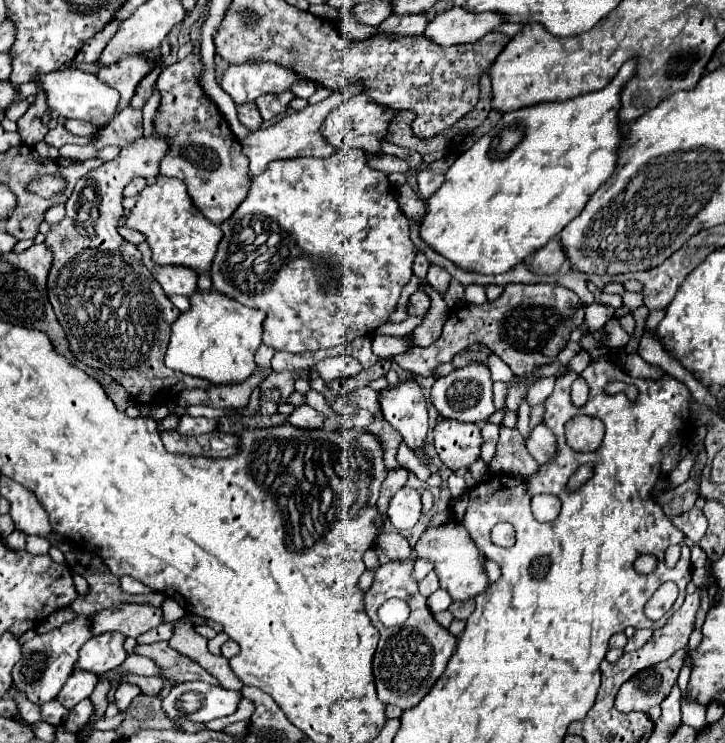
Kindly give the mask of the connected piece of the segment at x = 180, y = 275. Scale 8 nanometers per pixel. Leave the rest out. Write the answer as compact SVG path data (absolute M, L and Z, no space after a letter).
M140 243L138 249L142 251L142 261L154 275L154 279L162 285L164 293L170 295L190 295L196 289L198 273L194 269L186 269L184 265L154 265L150 257L150 247Z

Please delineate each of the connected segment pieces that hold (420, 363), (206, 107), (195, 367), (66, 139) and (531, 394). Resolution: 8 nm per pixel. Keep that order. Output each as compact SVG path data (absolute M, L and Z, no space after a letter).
M506 285L504 293L496 301L486 301L484 305L464 303L456 311L450 311L440 339L430 347L414 347L408 353L396 355L394 359L404 371L428 377L436 365L452 361L452 357L462 349L474 343L484 343L496 355L500 355L506 365L510 365L514 375L528 375L534 365L552 363L556 353L568 343L572 333L572 313L578 305L584 305L578 295L560 285Z
M196 51L184 61L164 67L158 77L156 87L162 91L162 103L154 115L154 123L158 133L170 137L170 151L160 163L160 173L184 181L188 195L202 215L220 225L224 219L230 219L238 205L248 197L252 179L248 175L248 161L236 135L230 131L218 107L198 85L200 71L200 51Z
M196 289L188 301L190 309L180 313L172 325L166 367L208 379L216 385L234 385L248 379L256 369L254 353L262 343L262 321L266 313L238 305L238 301L232 297L222 297L222 293L216 289L206 293Z
M56 125L56 127L52 127L48 133L46 133L46 143L48 145L52 145L52 147L62 147L62 145L66 145L66 143L74 143L74 145L90 145L90 143L94 143L96 139L98 139L98 135L100 135L100 131L98 133L94 133L94 137L78 137L78 135L72 135L72 133L68 133L62 125Z
M544 377L535 382L528 390L528 403L530 405L540 405L548 395L552 394L555 386L555 379Z

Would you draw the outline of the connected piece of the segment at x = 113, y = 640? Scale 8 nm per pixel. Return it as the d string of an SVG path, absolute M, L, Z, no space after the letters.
M102 633L98 637L92 637L82 645L76 667L92 671L96 675L120 667L128 657L124 641L126 637L122 637L122 633Z

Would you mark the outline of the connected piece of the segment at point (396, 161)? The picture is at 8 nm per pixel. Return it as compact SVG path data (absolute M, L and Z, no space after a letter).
M386 153L370 155L368 165L384 173L408 173L408 163L396 155L386 155Z

